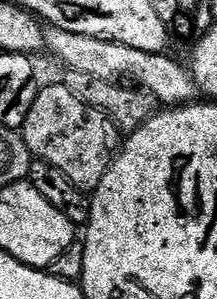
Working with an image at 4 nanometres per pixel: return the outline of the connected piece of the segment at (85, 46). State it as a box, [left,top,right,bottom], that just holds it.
[48,29,200,107]

